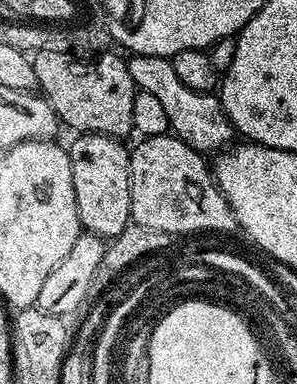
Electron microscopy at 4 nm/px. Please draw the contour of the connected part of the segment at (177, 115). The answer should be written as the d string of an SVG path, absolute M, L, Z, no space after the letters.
M136 53L126 61L126 66L132 75L135 86L141 92L156 95L156 100L164 106L173 136L179 137L181 141L188 143L203 155L225 150L235 140L233 137L236 137L236 130L230 124L221 100L214 93L192 91L192 87L188 87L176 75L170 58Z

